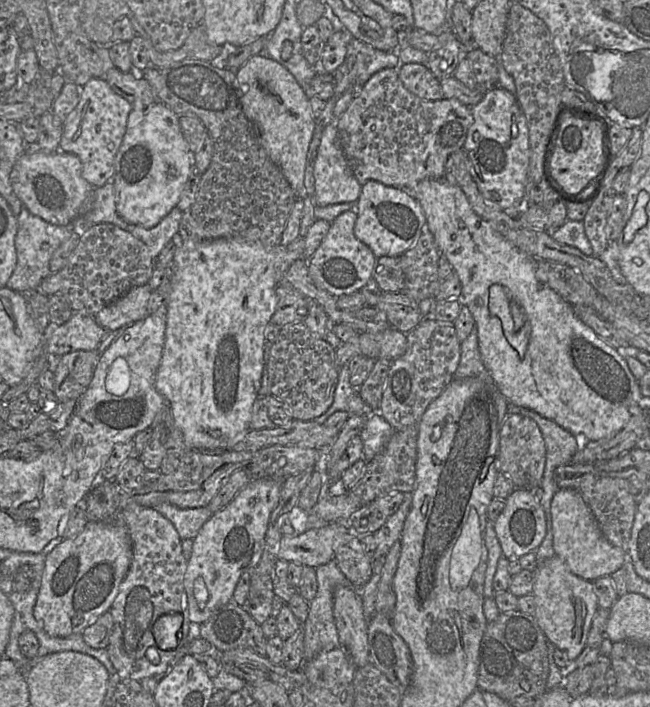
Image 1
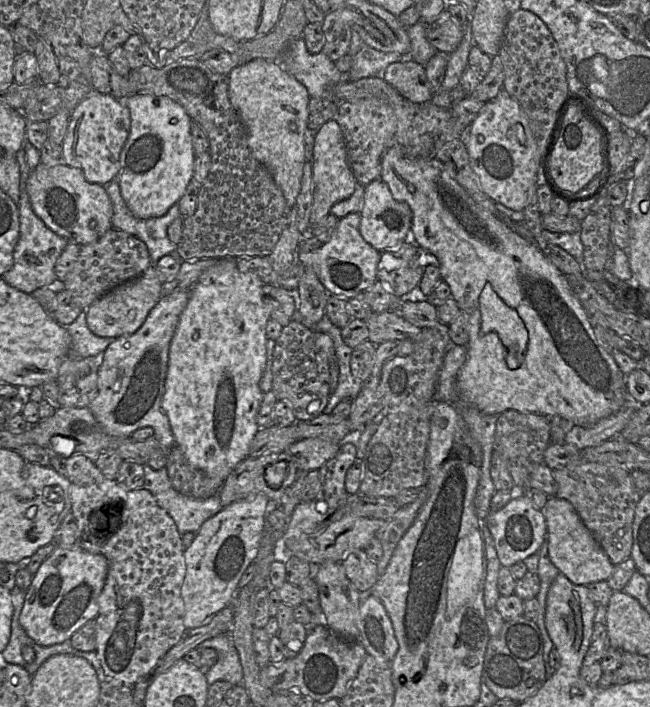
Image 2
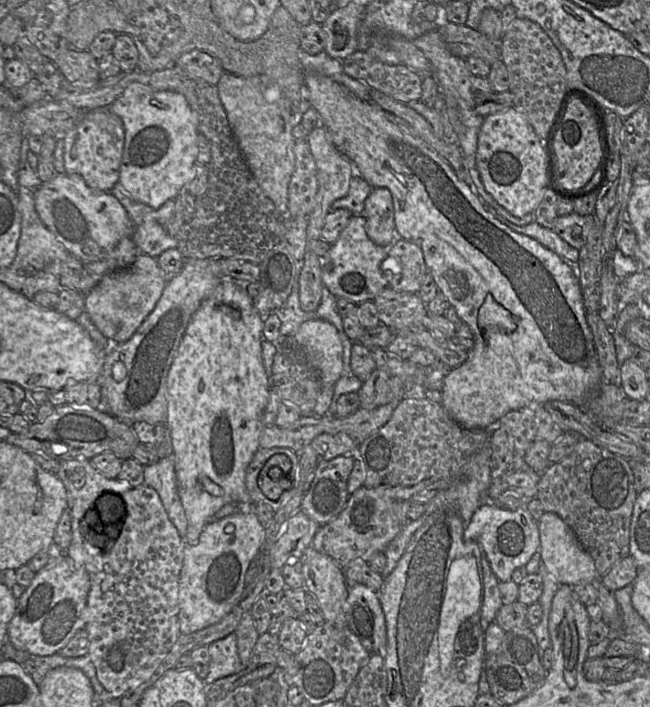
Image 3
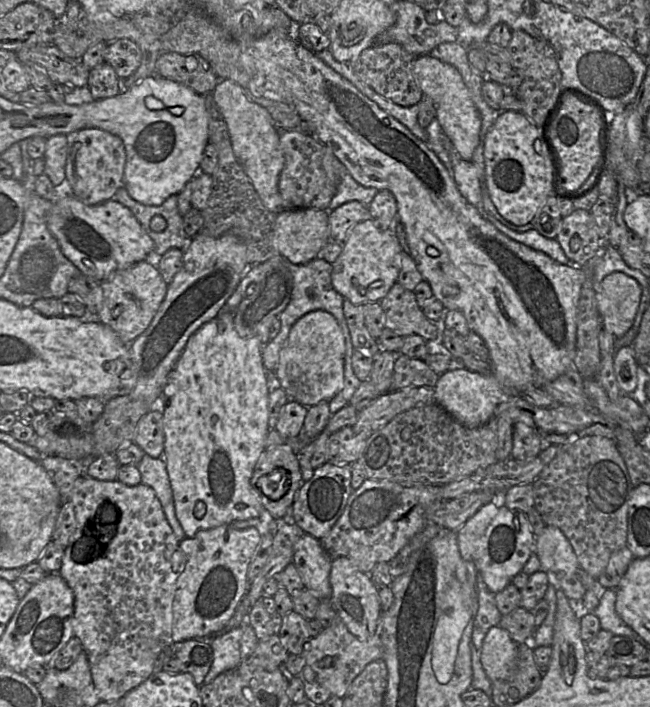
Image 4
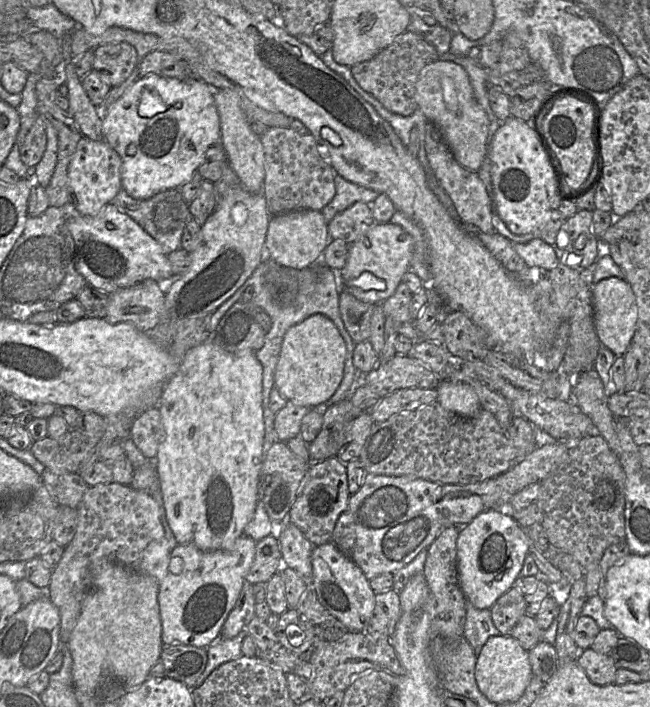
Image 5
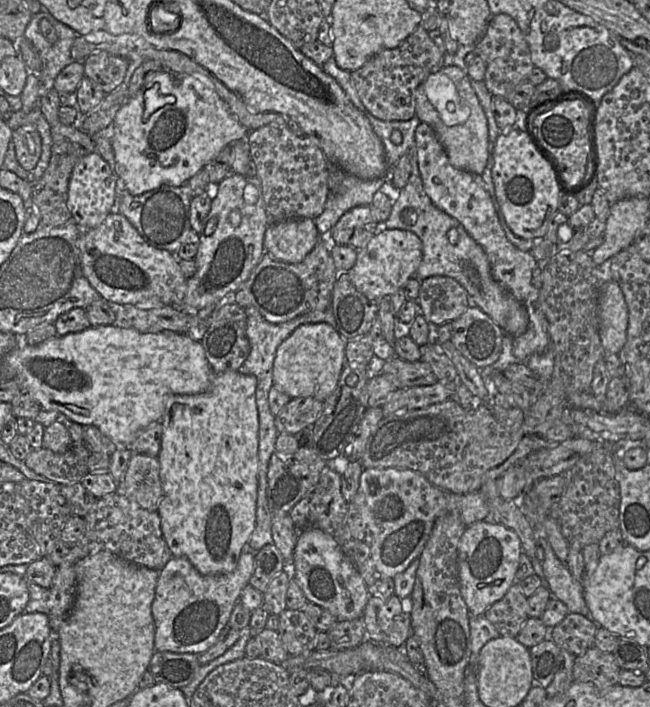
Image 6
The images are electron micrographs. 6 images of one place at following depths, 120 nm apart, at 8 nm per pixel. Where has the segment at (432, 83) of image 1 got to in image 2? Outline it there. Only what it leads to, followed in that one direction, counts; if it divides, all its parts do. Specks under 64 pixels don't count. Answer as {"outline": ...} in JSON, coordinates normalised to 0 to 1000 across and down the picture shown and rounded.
{"outline":[[[635,85],[600,91],[589,100],[586,110],[617,136],[635,146],[663,144],[668,136],[654,93]]]}

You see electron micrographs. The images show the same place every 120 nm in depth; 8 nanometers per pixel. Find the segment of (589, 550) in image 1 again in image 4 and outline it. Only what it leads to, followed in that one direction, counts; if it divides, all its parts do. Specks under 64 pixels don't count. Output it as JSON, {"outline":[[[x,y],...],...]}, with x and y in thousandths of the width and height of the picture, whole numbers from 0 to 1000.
{"outline":[[[837,744],[825,760],[823,782],[831,792],[832,806],[838,809],[885,813],[892,803],[878,768],[854,744]]]}

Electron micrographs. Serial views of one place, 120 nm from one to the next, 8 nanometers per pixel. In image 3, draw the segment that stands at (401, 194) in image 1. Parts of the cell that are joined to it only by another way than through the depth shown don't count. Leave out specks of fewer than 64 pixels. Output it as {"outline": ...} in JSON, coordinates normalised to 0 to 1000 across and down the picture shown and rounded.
{"outline":[[[572,266],[554,304],[562,308],[563,330],[577,345],[598,349],[611,337],[605,281],[595,266]]]}

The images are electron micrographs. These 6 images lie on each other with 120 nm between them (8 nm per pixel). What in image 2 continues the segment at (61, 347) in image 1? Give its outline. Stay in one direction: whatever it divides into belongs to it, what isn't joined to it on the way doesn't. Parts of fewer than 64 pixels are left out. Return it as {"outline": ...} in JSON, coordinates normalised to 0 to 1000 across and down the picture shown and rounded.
{"outline":[[[125,440],[102,465],[109,478],[106,504],[138,505],[154,502],[177,479],[154,477],[140,470],[132,455],[132,443]]]}

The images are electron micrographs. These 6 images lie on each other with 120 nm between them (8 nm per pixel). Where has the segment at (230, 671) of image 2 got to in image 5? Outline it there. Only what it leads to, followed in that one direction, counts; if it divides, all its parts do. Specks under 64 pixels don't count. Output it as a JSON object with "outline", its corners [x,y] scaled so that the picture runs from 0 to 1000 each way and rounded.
{"outline":[[[378,888],[378,891],[374,891],[360,902],[335,902],[320,914],[317,917],[320,934],[315,948],[303,960],[297,975],[308,972],[322,955],[338,941],[369,931],[374,926],[371,921],[372,908],[380,898],[382,894]]]}

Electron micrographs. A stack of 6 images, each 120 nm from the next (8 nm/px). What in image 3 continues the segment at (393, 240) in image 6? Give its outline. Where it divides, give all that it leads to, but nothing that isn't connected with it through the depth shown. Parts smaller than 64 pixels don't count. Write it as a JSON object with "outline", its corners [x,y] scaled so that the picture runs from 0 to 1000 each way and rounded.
{"outline":[[[542,304],[537,315],[512,344],[502,362],[494,364],[494,395],[503,409],[518,421],[531,421],[546,430],[574,426],[594,406],[597,397],[586,383],[586,372],[598,349],[577,345],[562,325],[558,304]]]}

